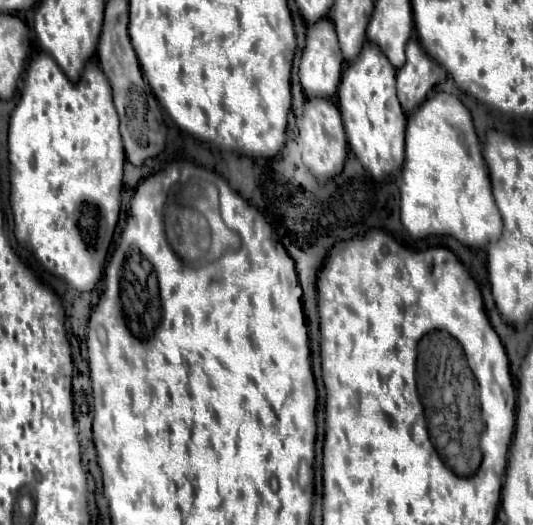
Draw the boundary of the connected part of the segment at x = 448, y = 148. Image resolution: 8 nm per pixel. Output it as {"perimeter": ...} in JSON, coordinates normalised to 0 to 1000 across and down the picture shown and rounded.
{"perimeter":[[[816,177],[767,219],[760,261],[760,314],[752,330],[752,429],[775,455],[805,448],[842,448],[880,474],[906,474],[940,451],[944,421],[921,371],[921,345],[902,276],[887,242],[884,215],[854,185],[839,177]]]}

